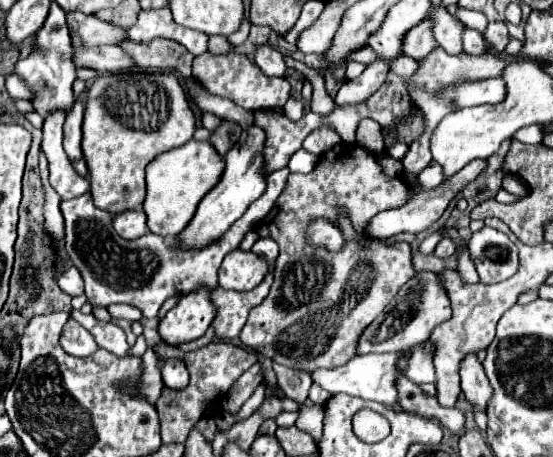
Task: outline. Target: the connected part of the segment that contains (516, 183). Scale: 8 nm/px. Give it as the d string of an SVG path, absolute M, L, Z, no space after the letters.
M508 175L508 177L504 177L504 181L502 181L502 187L504 187L506 191L510 191L510 193L520 198L524 197L528 193L528 187L526 187L526 183L524 183L520 177L516 177L516 175Z

